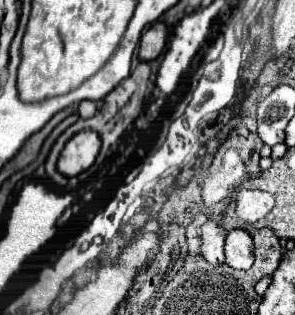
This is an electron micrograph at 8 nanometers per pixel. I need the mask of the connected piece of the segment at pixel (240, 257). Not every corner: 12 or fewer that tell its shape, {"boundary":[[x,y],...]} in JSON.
{"boundary":[[230,230],[224,244],[226,264],[248,270],[254,242],[244,230]]}

